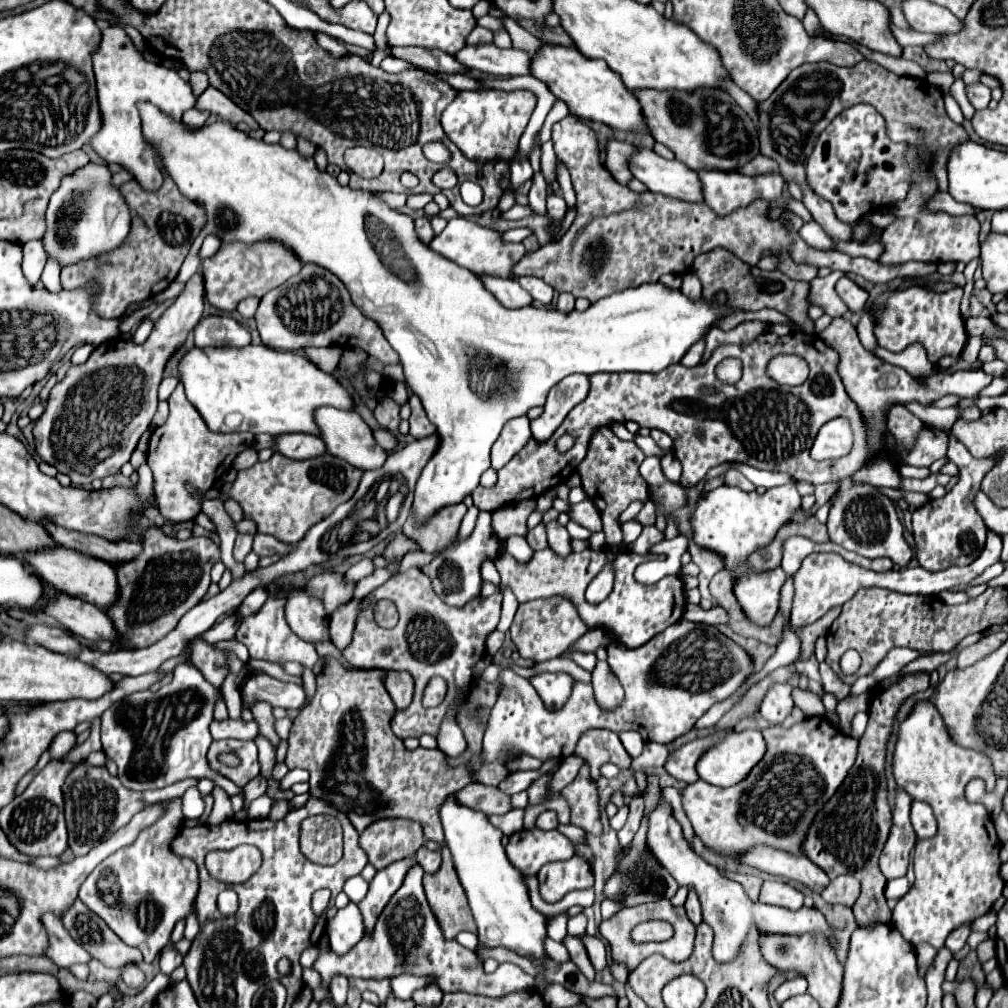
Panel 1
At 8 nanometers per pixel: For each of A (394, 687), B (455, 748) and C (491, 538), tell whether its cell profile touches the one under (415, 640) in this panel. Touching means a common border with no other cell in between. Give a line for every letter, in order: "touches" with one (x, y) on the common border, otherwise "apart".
A: touches (414, 685)
B: touches (444, 718)
C: touches (440, 596)

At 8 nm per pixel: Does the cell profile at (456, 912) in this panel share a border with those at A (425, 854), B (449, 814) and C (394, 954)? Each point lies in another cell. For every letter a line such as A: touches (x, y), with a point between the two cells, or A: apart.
A: touches (440, 864)
B: touches (462, 887)
C: touches (433, 911)

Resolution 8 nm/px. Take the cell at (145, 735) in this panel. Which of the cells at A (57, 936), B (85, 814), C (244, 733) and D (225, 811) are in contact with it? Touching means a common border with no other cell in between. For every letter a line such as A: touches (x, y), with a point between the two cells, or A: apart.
A: apart
B: touches (152, 789)
C: touches (210, 732)
D: touches (222, 789)

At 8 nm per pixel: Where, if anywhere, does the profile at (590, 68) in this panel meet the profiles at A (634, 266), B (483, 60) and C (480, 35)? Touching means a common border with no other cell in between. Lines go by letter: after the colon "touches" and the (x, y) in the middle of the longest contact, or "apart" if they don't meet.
A: touches (575, 115)
B: touches (529, 65)
C: apart

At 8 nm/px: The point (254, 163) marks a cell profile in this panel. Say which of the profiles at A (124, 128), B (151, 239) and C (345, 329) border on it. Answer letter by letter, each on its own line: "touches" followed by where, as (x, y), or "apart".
A: touches (142, 128)
B: touches (189, 200)
C: touches (356, 305)

